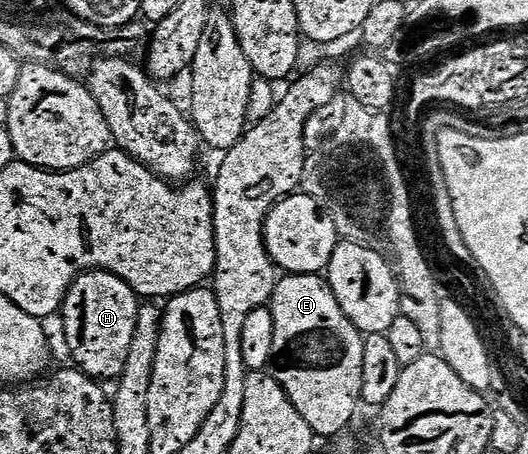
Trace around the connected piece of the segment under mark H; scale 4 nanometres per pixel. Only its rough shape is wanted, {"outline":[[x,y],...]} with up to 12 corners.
{"outline":[[86,271],[60,310],[73,364],[121,377],[140,298],[115,273]]}

